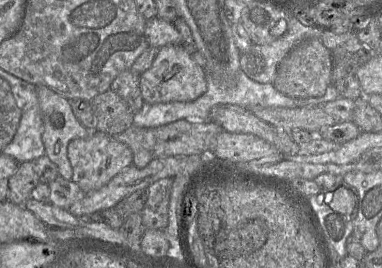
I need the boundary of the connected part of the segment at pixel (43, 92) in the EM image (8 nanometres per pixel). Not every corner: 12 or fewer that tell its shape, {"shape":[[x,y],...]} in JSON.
{"shape":[[36,86],[45,155],[72,180],[68,144],[91,131],[68,99]]}

